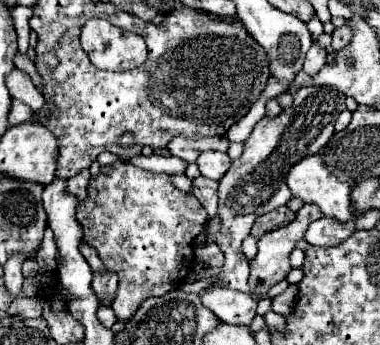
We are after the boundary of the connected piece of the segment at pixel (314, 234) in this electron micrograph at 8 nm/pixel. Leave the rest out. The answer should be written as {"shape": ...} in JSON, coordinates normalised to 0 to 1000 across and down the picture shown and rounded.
{"shape":[[[850,626],[850,632],[829,638],[813,655],[813,667],[803,678],[803,696],[813,707],[824,707],[824,713],[882,713],[882,707],[903,701],[903,690],[918,690],[929,667],[934,661],[924,649],[903,649],[897,655],[876,632],[855,632]]]}

